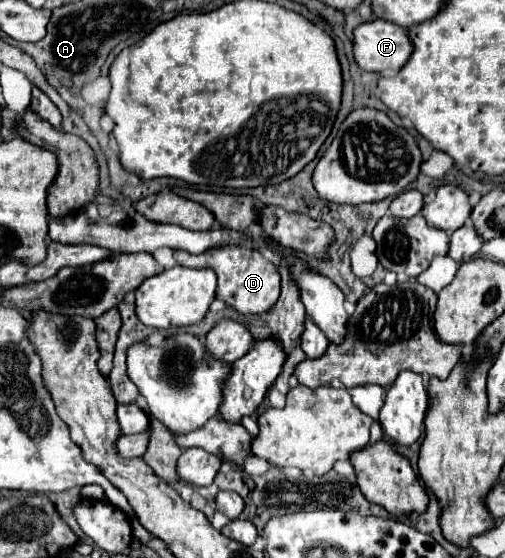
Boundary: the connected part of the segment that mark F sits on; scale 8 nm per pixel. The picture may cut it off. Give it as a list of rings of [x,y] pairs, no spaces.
[[[375,18],[353,30],[353,58],[363,72],[399,72],[409,56],[407,30],[393,22]]]

